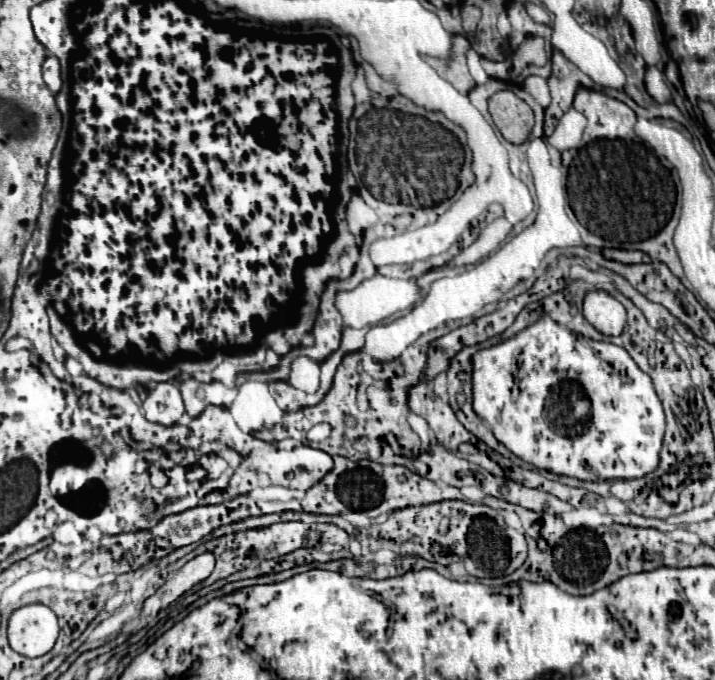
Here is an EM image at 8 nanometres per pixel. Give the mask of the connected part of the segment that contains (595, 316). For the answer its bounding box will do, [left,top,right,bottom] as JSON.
[583,290,627,336]

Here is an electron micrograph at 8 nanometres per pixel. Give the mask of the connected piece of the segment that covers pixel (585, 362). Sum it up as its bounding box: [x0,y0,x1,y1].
[473,316,665,482]

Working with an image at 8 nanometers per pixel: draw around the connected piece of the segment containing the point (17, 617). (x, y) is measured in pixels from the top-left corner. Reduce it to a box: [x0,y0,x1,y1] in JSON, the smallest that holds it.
[9,604,57,658]

